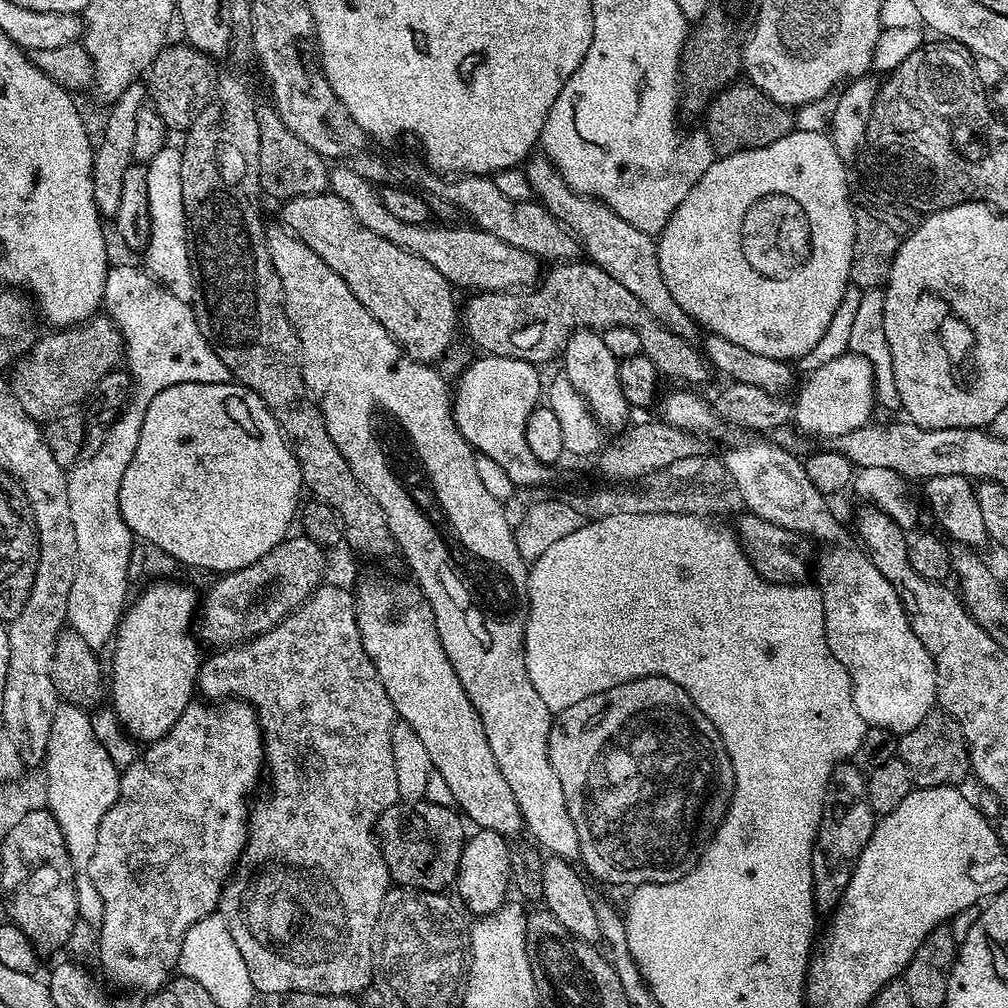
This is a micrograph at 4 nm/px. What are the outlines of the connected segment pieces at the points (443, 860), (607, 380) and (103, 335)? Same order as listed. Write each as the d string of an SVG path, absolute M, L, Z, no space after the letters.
M397 802L394 806L390 806L382 813L380 821L374 829L380 841L382 858L388 867L389 877L397 885L405 888L416 888L420 892L443 893L448 890L444 888L451 889L456 878L456 872L459 870L459 860L462 858L466 839L463 823L465 824L465 821L455 807L447 808L427 802L414 804Z
M580 328L573 332L564 347L563 360L562 374L568 379L570 386L574 386L582 394L582 398L588 404L588 409L591 410L593 418L600 424L601 429L623 429L629 423L630 405L626 394L622 394L622 382L618 382L620 361L614 354L610 354L610 349L604 343L601 333L591 328Z
M97 314L82 324L52 330L49 336L41 335L32 349L11 369L10 391L26 414L44 422L83 404L106 374L121 367L123 355L124 339L118 326L106 314Z

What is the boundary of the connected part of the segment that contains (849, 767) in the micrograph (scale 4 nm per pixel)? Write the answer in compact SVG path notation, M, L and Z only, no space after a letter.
M845 762L832 771L820 809L822 818L812 847L812 903L817 913L831 914L850 882L856 859L862 854L866 842L870 842L878 819L868 801L865 773L855 763Z

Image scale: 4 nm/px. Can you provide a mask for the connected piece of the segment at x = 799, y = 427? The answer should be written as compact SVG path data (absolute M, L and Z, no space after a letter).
M847 351L834 358L834 362L811 369L807 375L794 399L794 427L797 433L835 438L850 434L850 430L858 430L873 419L872 408L877 407L874 374L872 364L865 356L855 356Z

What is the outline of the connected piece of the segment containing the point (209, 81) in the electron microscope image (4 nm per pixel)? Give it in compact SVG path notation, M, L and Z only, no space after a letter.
M187 42L169 43L154 58L146 76L146 92L150 104L156 107L160 120L168 128L186 130L202 114L212 95L216 93L216 83L222 75L216 69L217 61L204 52L198 51Z

